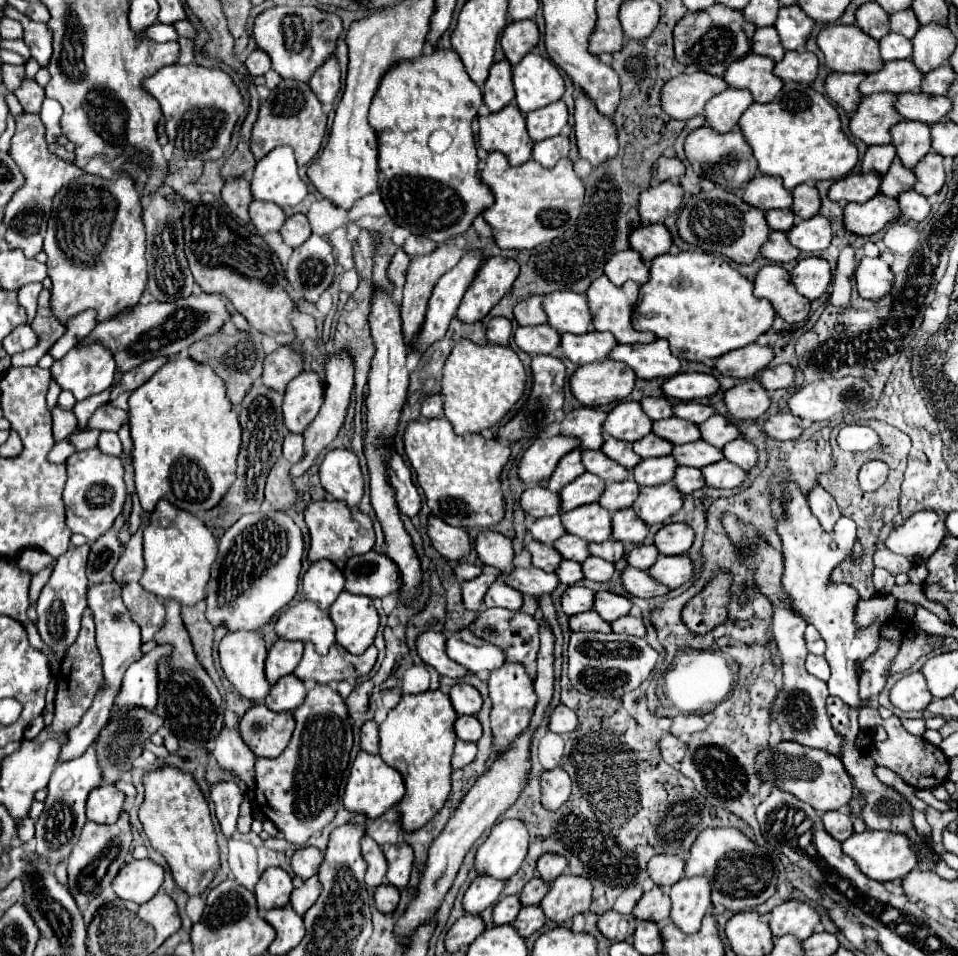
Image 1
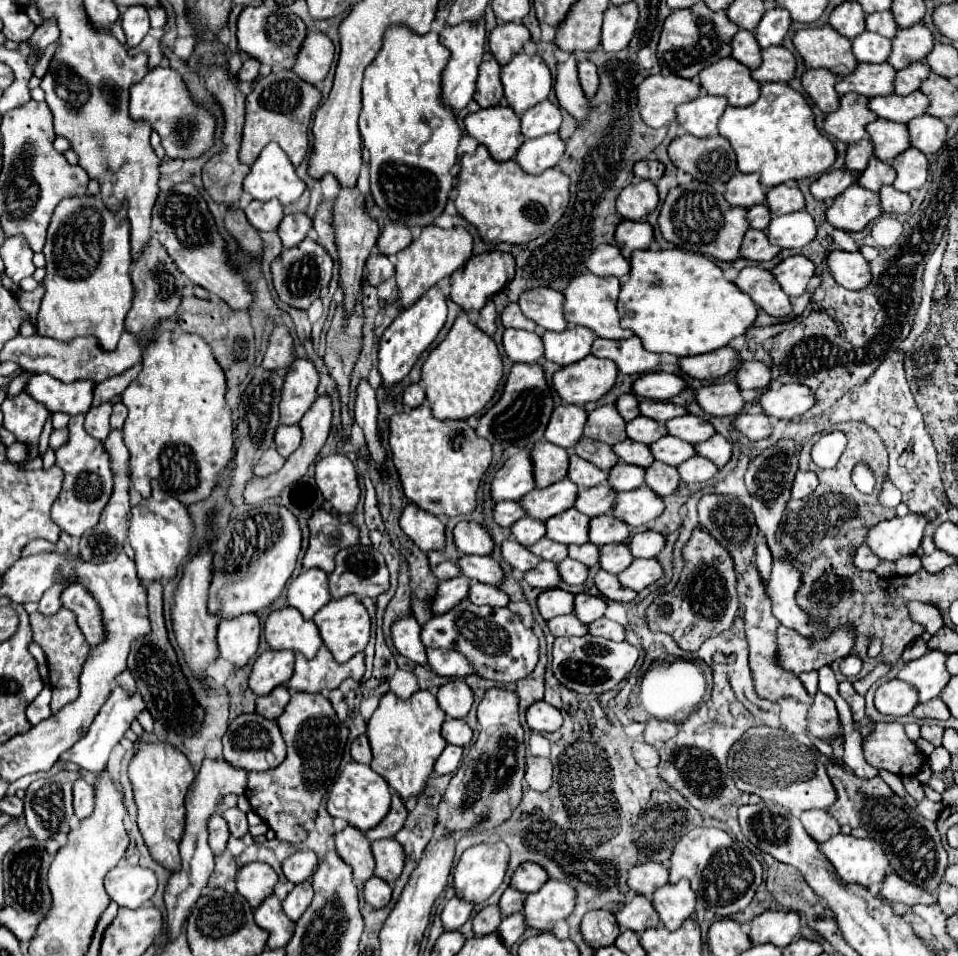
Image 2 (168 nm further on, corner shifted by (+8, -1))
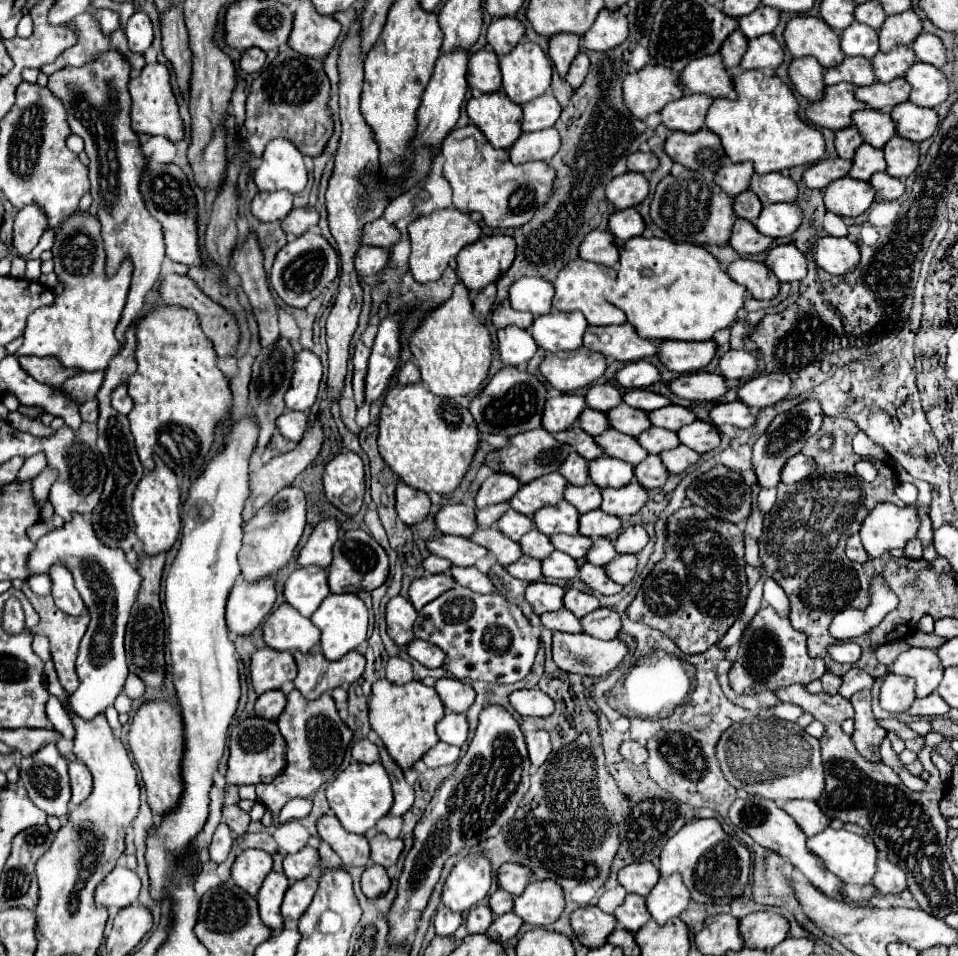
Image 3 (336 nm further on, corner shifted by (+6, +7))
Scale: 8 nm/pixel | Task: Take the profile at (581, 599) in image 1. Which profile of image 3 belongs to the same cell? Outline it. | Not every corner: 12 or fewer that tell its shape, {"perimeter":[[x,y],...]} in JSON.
{"perimeter":[[536,581],[526,601],[536,615],[562,609],[562,587]]}

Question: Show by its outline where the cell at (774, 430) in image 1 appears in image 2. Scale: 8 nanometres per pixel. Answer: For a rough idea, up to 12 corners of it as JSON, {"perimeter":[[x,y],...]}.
{"perimeter":[[740,413],[732,425],[750,441],[772,433],[764,413]]}

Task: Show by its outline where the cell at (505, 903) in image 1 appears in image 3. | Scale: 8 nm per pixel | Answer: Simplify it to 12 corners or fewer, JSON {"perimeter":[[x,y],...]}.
{"perimeter":[[476,905],[466,917],[468,933],[486,933],[488,905]]}

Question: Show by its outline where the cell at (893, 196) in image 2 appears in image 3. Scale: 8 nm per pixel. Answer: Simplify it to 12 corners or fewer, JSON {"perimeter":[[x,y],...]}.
{"perimeter":[[886,171],[874,173],[870,185],[876,195],[894,201],[904,193],[904,183]]}

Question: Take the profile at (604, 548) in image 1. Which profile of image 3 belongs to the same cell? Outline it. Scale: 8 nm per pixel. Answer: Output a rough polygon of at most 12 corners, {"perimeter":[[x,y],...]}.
{"perimeter":[[552,535],[554,549],[582,559],[590,549],[584,535]]}

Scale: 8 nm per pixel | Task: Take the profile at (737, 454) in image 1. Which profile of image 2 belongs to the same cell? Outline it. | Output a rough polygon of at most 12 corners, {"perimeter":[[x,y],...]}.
{"perimeter":[[722,435],[694,445],[702,457],[724,467],[732,443]]}

